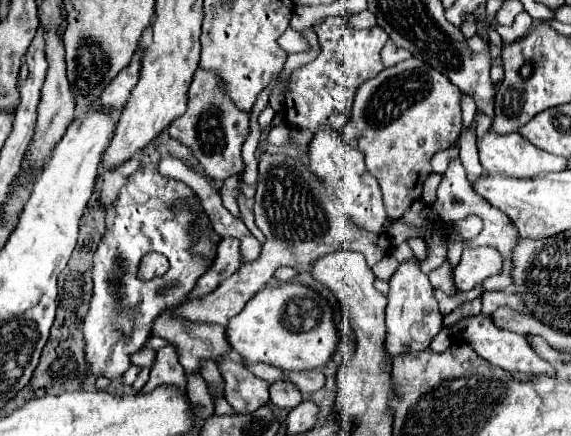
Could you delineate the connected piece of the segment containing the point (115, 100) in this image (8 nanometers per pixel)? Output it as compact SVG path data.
M144 49L134 53L130 65L122 69L114 77L114 81L110 81L110 85L102 91L102 109L122 109L126 105L132 87L138 83L138 73L142 67L142 53Z

